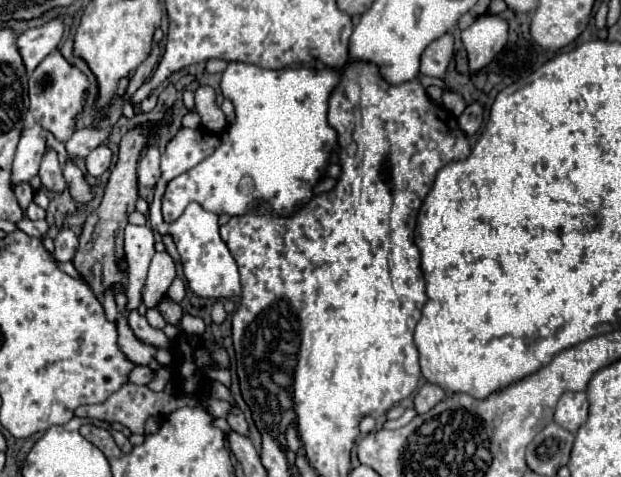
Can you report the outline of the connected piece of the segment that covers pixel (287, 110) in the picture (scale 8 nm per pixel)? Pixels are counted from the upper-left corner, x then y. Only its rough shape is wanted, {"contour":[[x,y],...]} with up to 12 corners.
{"contour":[[231,62],[237,118],[167,184],[189,202],[279,216],[313,198],[337,132],[337,68]]}

